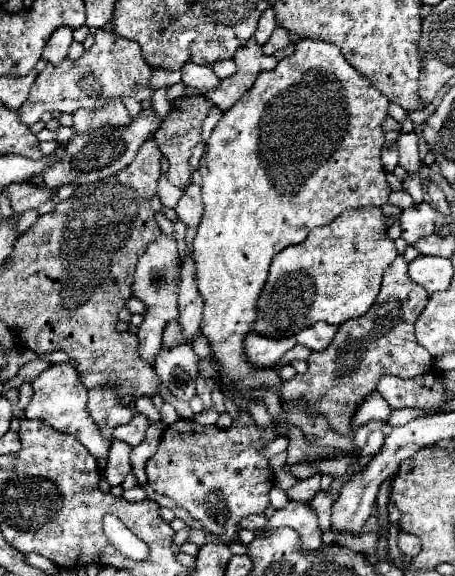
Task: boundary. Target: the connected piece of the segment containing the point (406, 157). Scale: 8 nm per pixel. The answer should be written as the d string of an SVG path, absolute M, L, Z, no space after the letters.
M401 133L397 145L399 145L399 165L407 171L407 175L417 175L419 169L423 167L417 153L417 135Z

